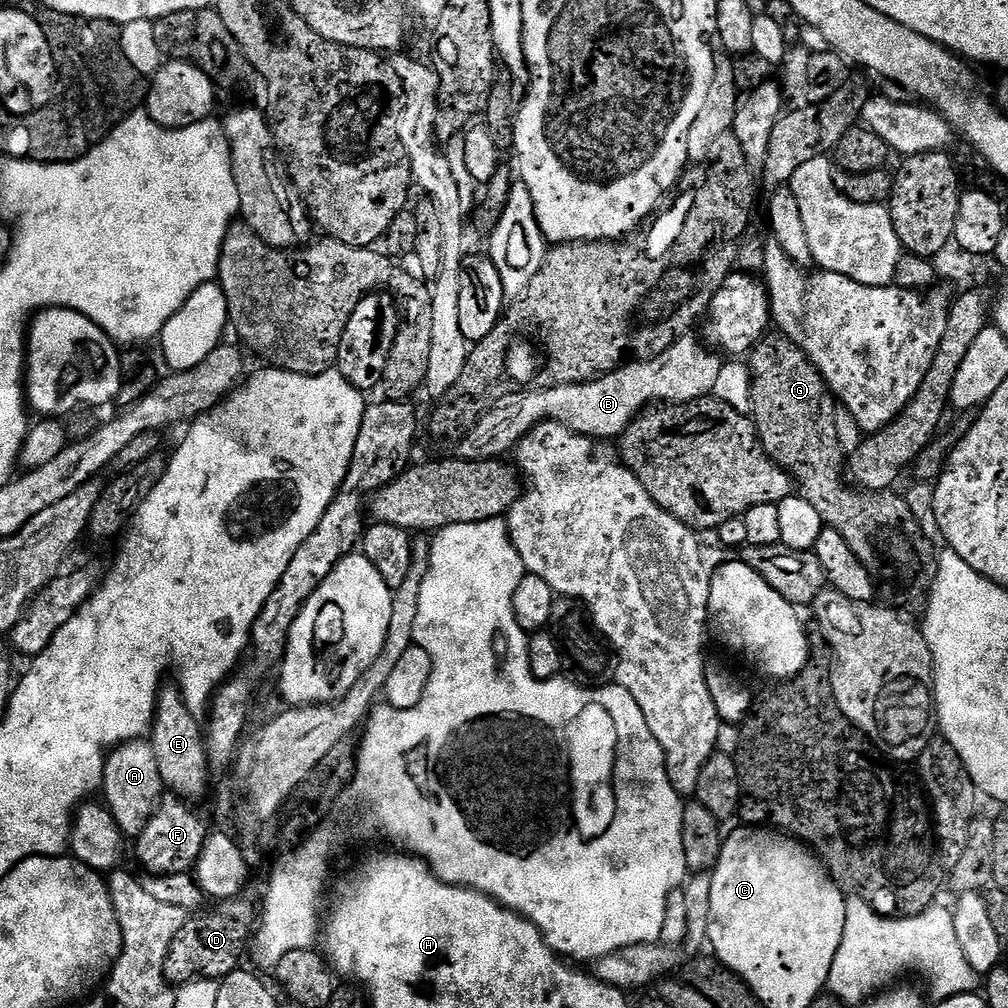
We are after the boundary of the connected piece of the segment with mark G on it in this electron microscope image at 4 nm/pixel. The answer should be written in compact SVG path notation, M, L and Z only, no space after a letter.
M765 338L761 340L750 353L750 371L752 373L752 410L750 419L756 426L756 432L760 435L760 441L766 450L766 454L779 468L784 469L784 471L792 477L799 495L803 496L806 502L810 502L810 506L814 506L814 510L818 510L818 514L822 514L822 522L824 525L838 530L838 534L842 534L842 538L846 538L846 546L850 546L850 550L854 550L854 558L858 558L858 562L862 562L862 566L866 566L866 570L872 575L872 579L879 585L878 596L885 605L891 606L897 610L916 608L919 604L921 607L921 605L927 601L932 591L932 584L936 581L936 561L938 559L938 552L937 549L932 549L932 547L934 547L933 541L928 540L926 534L922 534L922 526L918 526L918 522L914 522L914 514L910 514L910 506L903 495L892 496L896 494L889 494L888 492L866 492L850 486L849 481L846 479L846 454L838 442L838 426L836 425L838 401L836 397L833 396L832 391L828 389L828 383L824 381L820 371L812 365L810 358L799 346L783 338L775 339L776 340Z

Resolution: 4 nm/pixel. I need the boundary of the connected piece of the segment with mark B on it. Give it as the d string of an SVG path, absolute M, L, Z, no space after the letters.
M692 334L683 336L674 346L652 360L625 363L616 371L587 380L585 384L525 392L505 400L490 409L459 441L459 459L495 460L503 457L515 449L531 428L543 424L545 420L555 420L579 436L619 438L649 406L661 402L669 405L690 404L693 400L711 397L715 393L723 361L717 353L708 353L709 349L703 343L700 345L694 337Z

